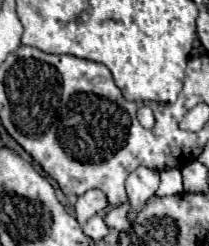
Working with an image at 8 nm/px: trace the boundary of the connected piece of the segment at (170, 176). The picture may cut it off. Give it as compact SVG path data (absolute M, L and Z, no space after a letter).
M162 169L162 181L158 187L158 195L178 195L182 193L182 175L180 169Z

